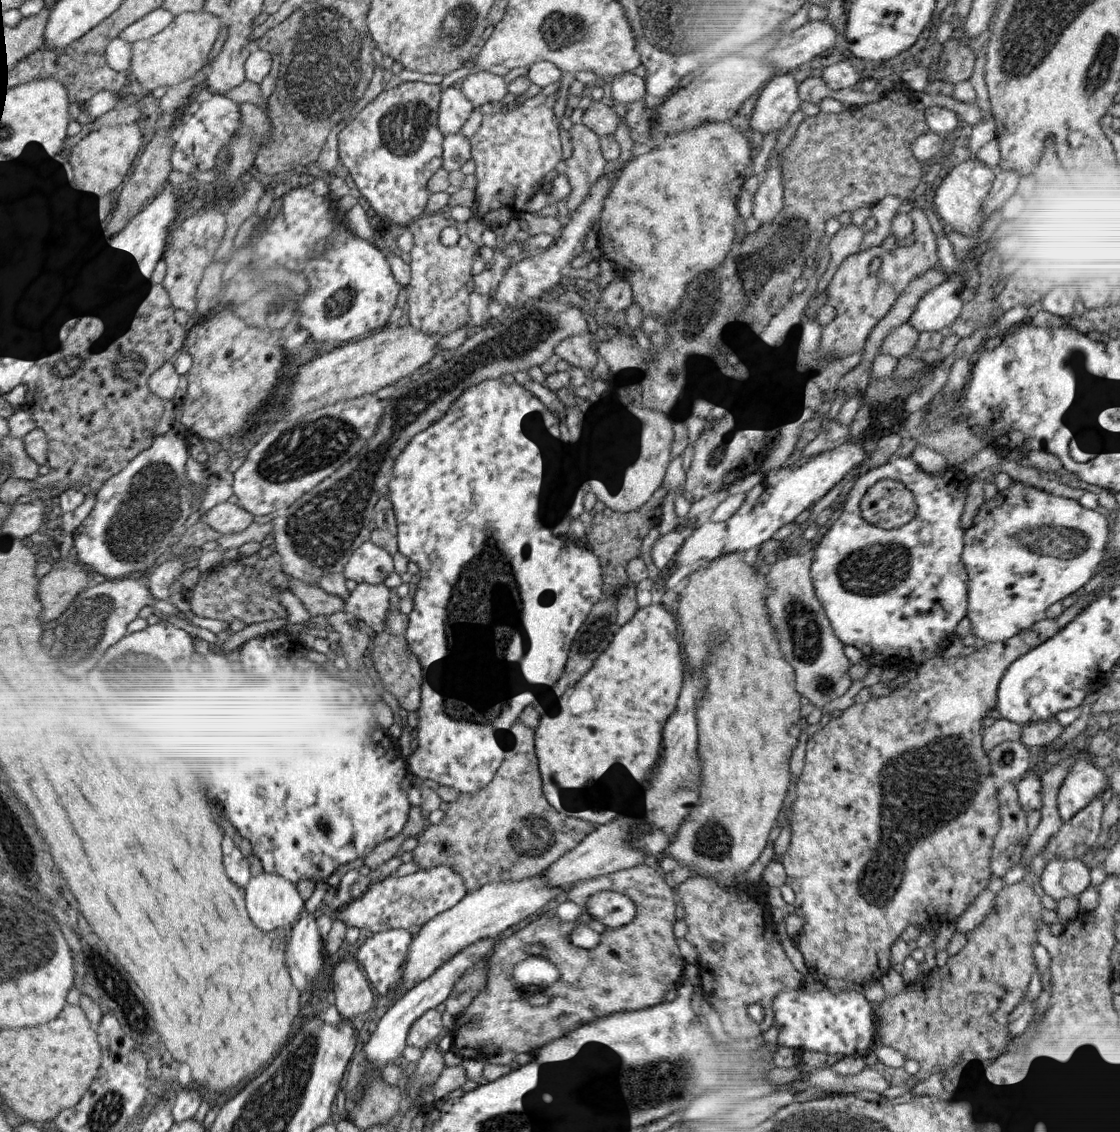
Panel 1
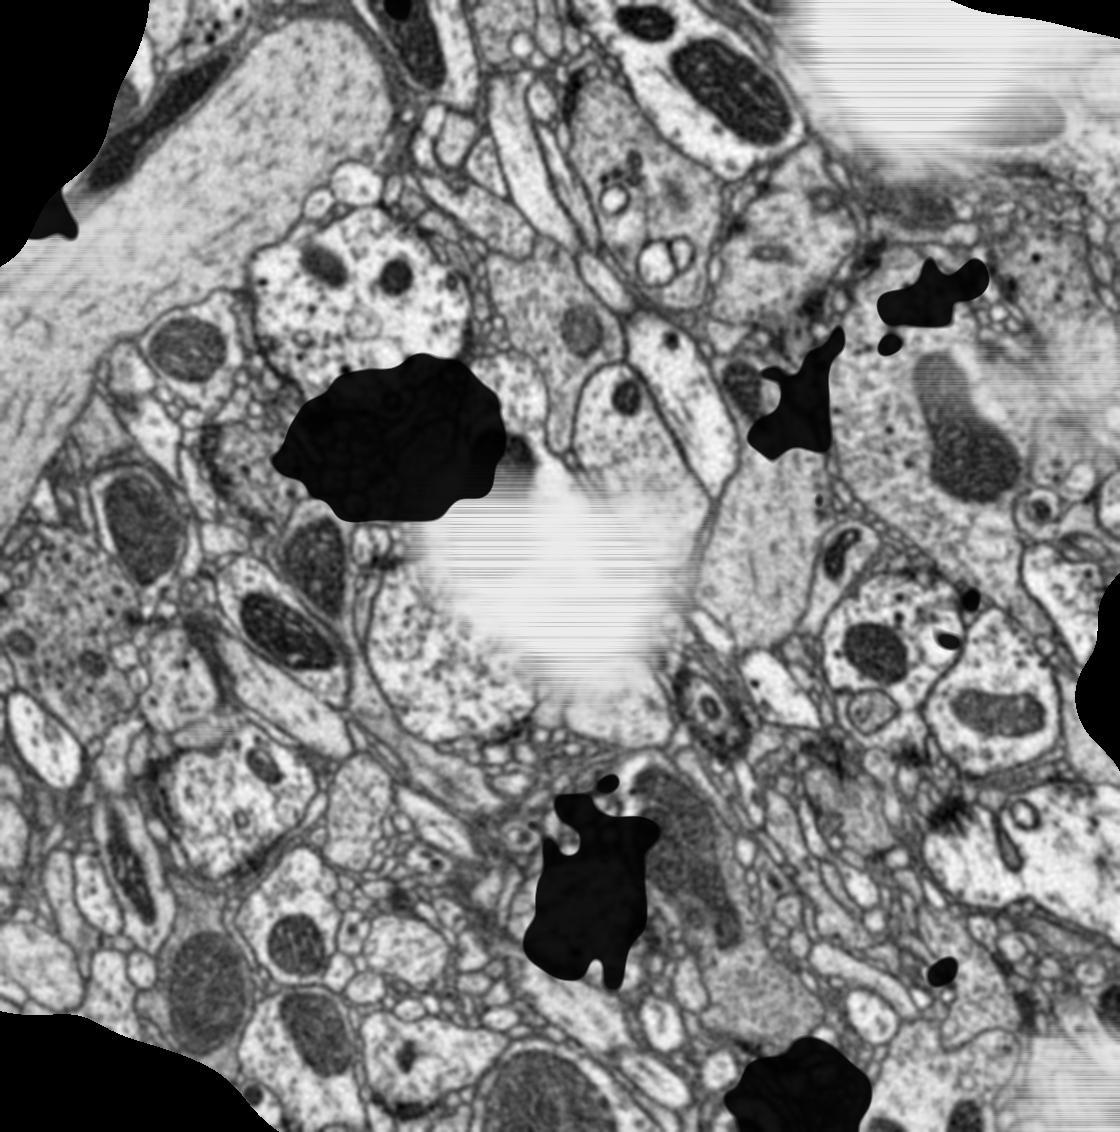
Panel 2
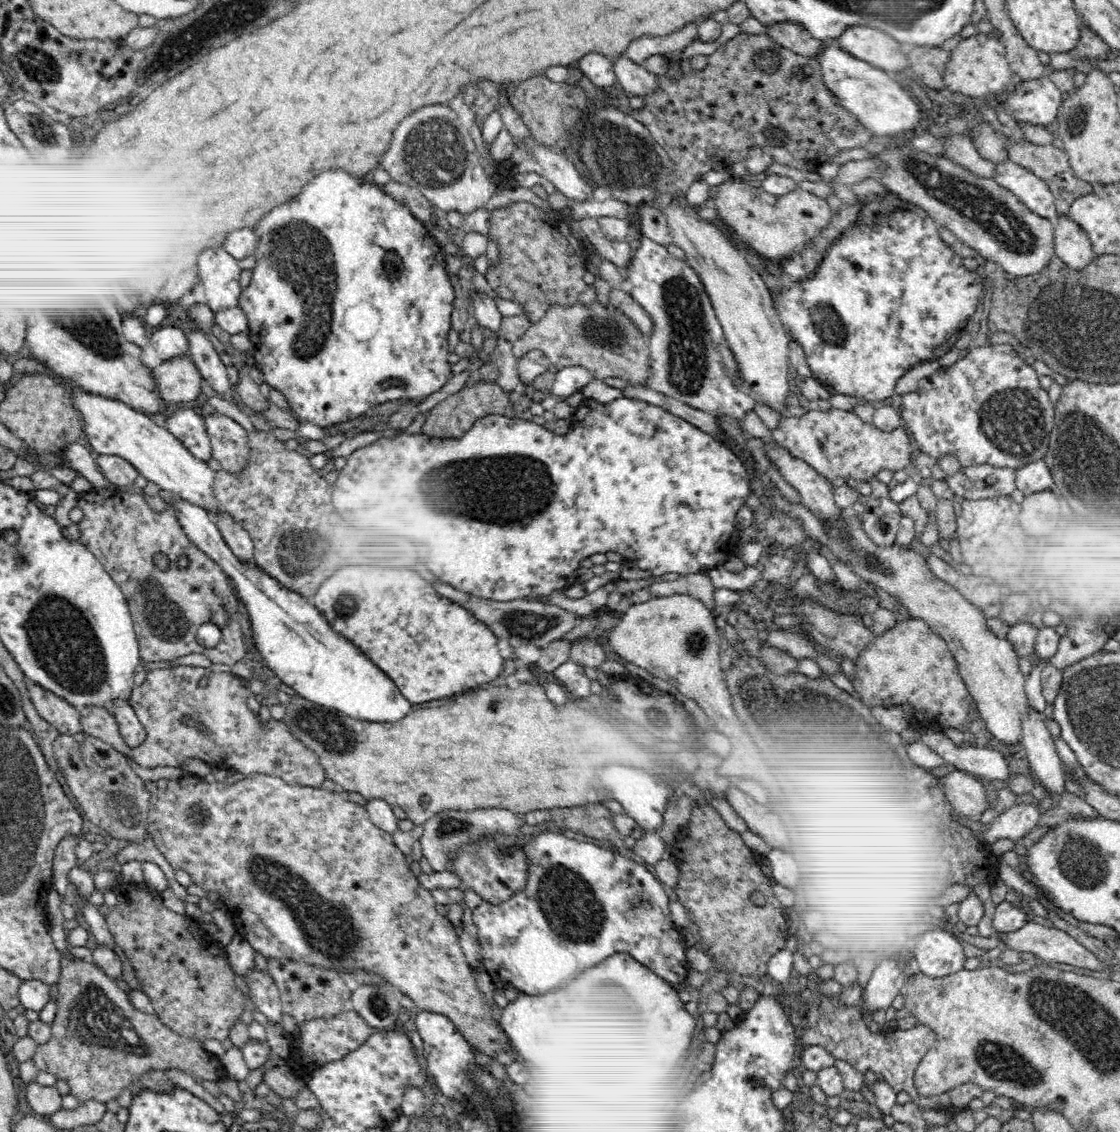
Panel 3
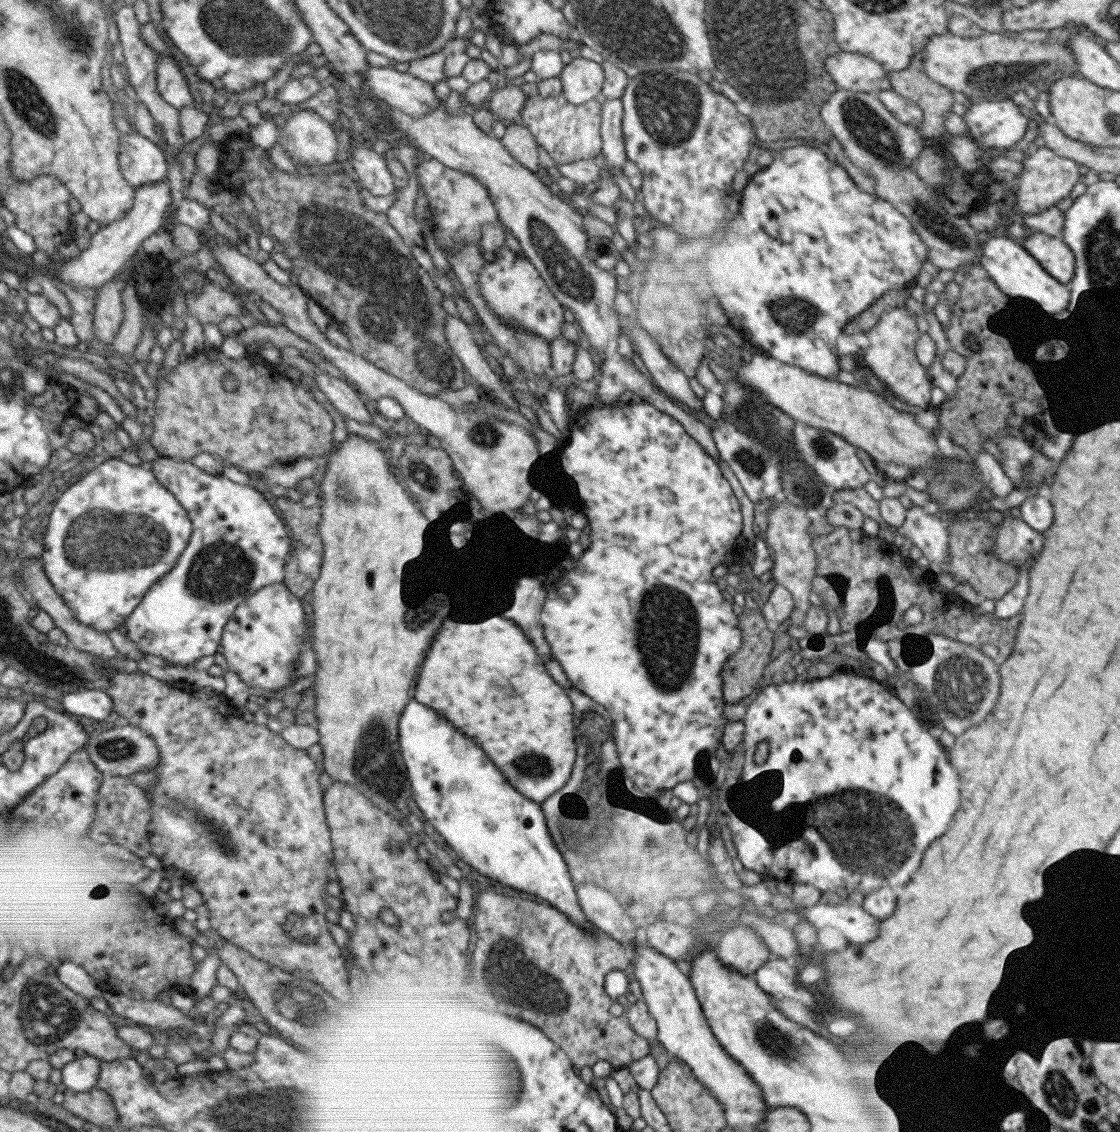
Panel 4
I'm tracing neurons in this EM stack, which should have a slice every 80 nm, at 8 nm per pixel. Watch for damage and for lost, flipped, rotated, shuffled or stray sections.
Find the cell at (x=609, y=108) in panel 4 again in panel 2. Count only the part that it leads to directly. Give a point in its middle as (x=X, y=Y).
(x=351, y=934)

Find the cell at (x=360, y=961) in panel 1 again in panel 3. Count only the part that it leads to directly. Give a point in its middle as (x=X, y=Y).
(x=186, y=425)

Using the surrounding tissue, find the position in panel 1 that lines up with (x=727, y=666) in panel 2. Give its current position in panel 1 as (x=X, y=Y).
(x=720, y=515)

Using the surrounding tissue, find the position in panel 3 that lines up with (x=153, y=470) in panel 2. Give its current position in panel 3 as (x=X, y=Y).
(x=562, y=156)

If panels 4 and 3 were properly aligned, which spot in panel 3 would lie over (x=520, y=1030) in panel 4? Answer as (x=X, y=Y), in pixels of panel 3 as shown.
(x=114, y=607)

